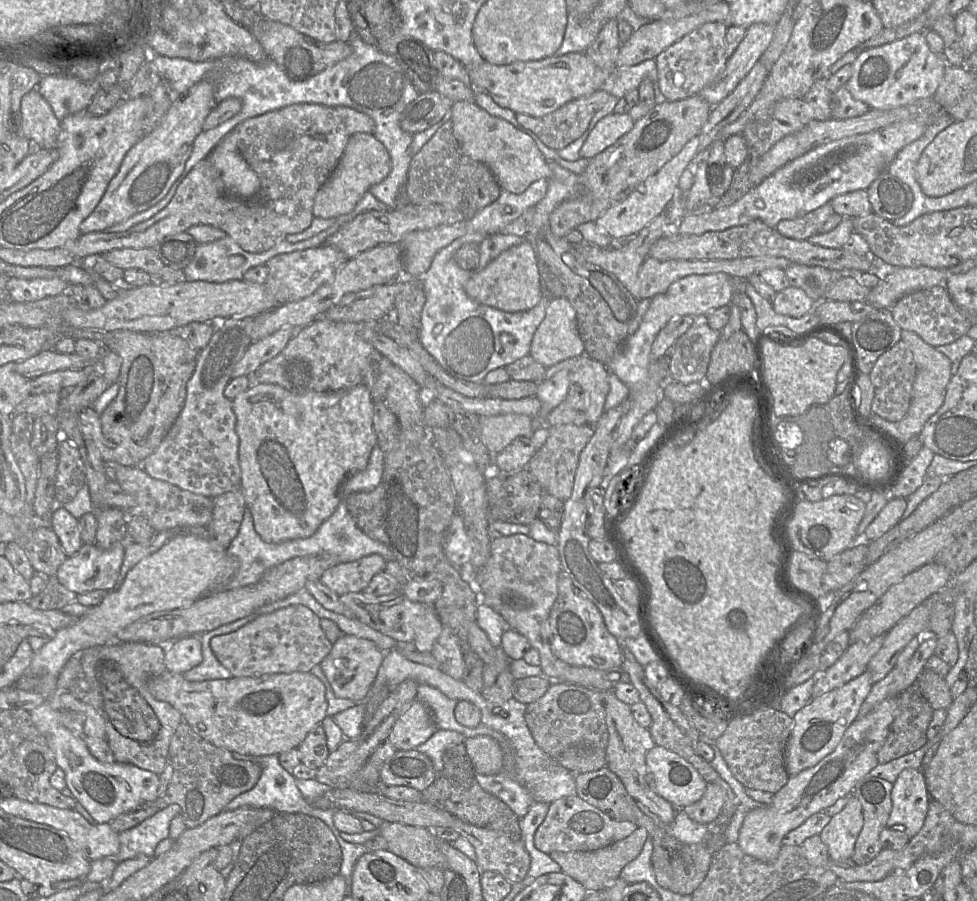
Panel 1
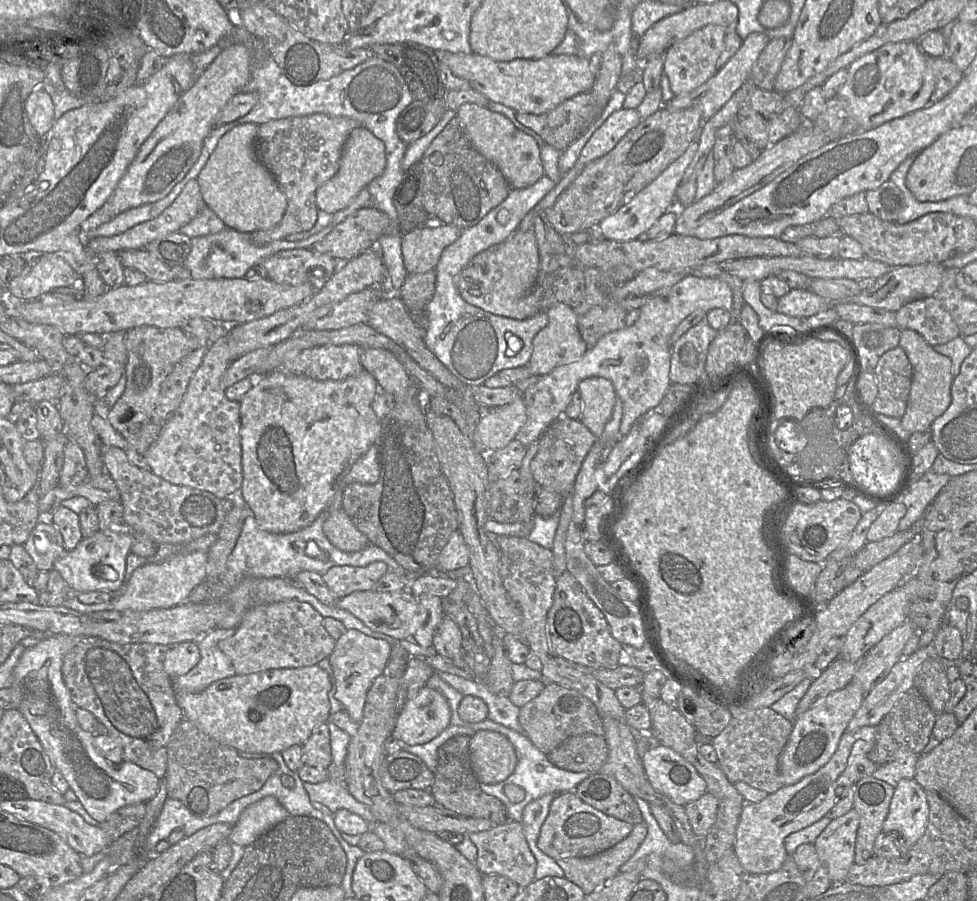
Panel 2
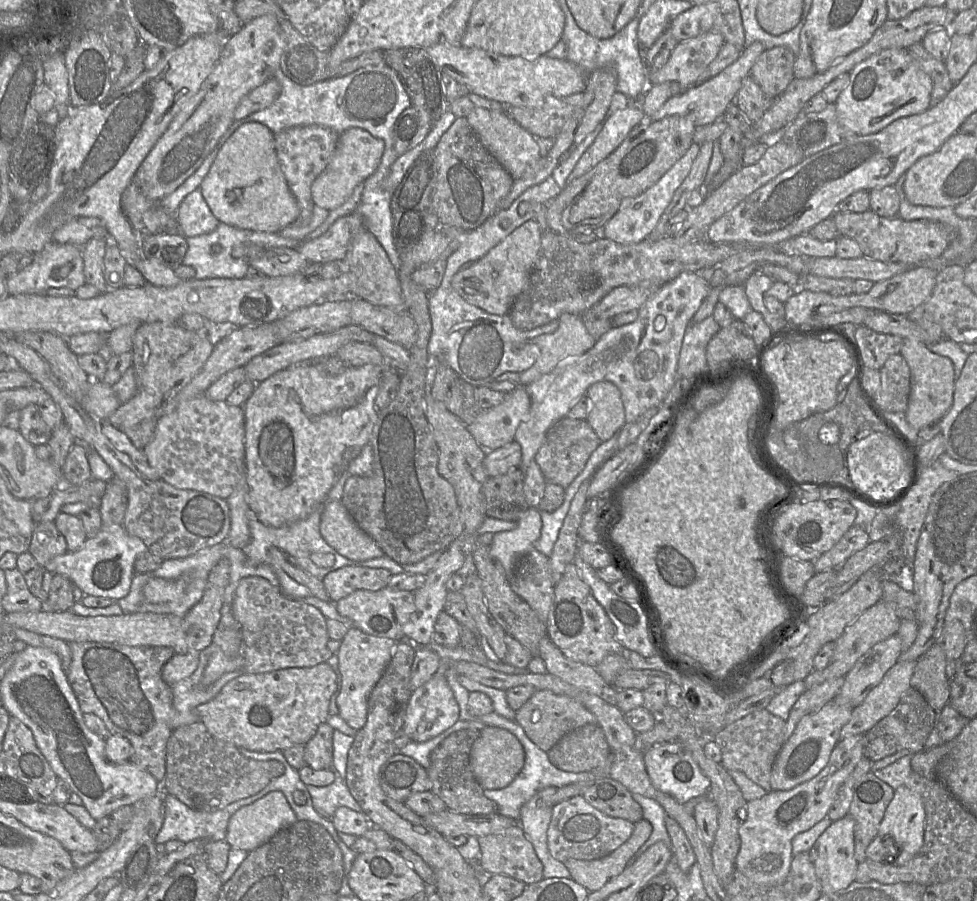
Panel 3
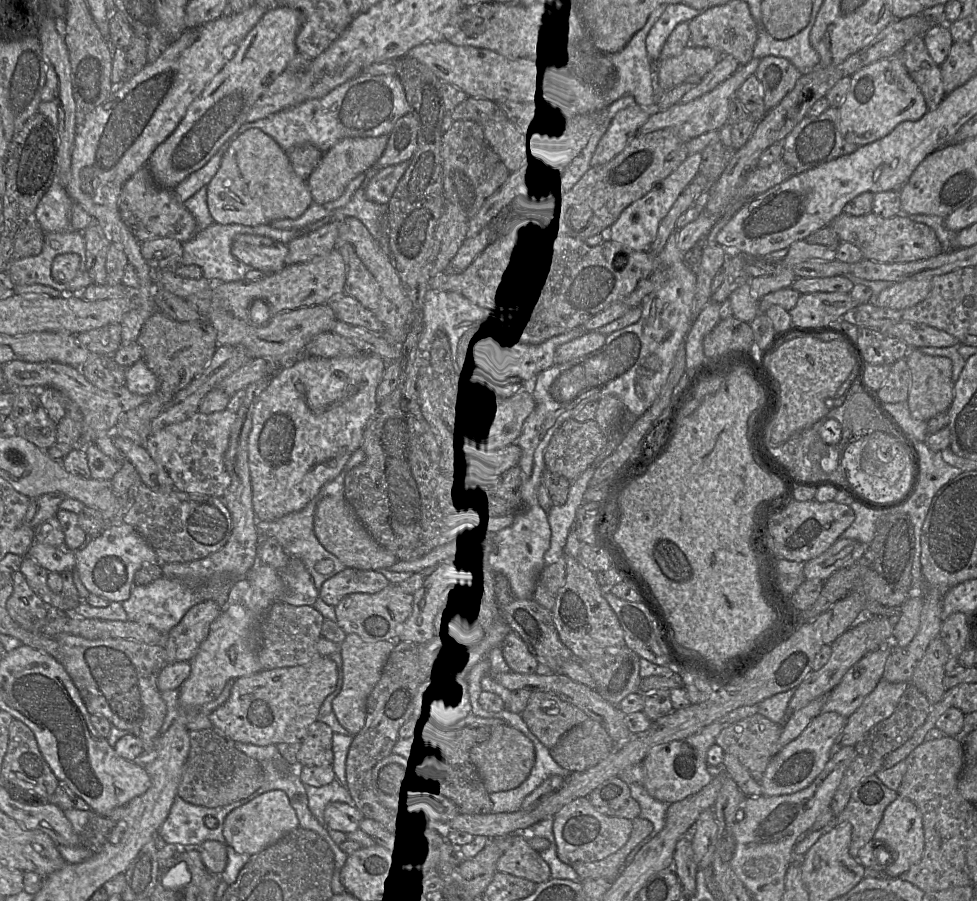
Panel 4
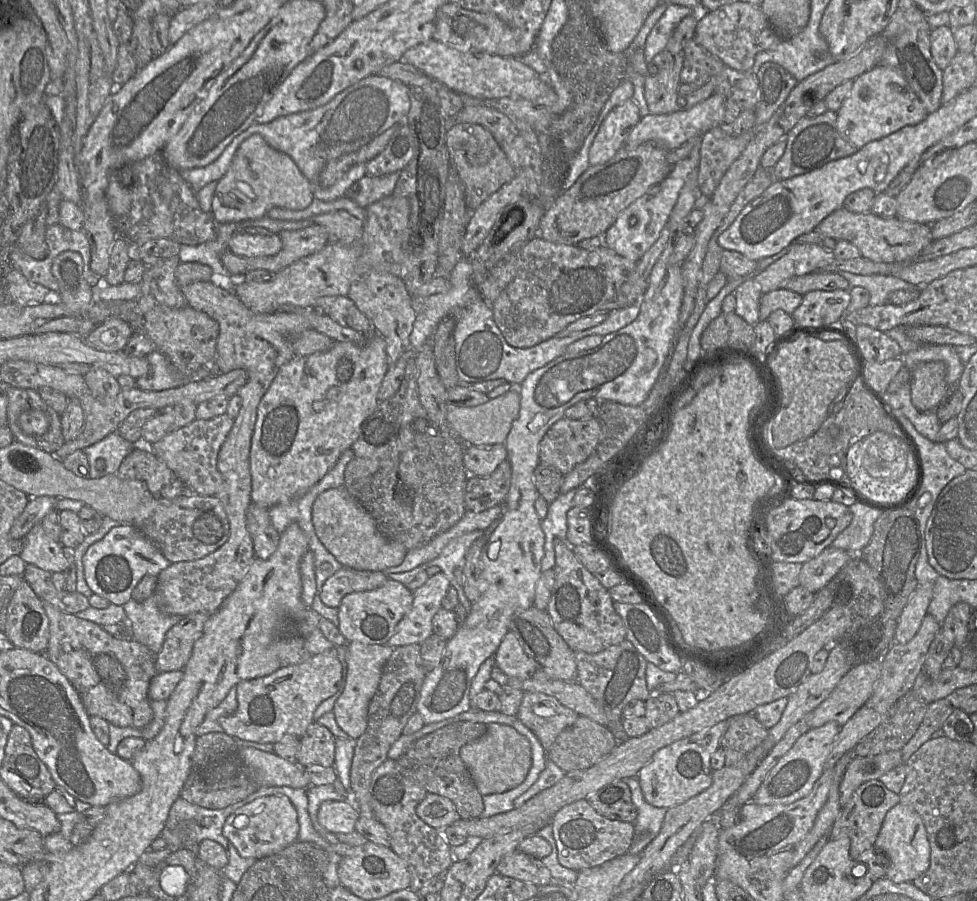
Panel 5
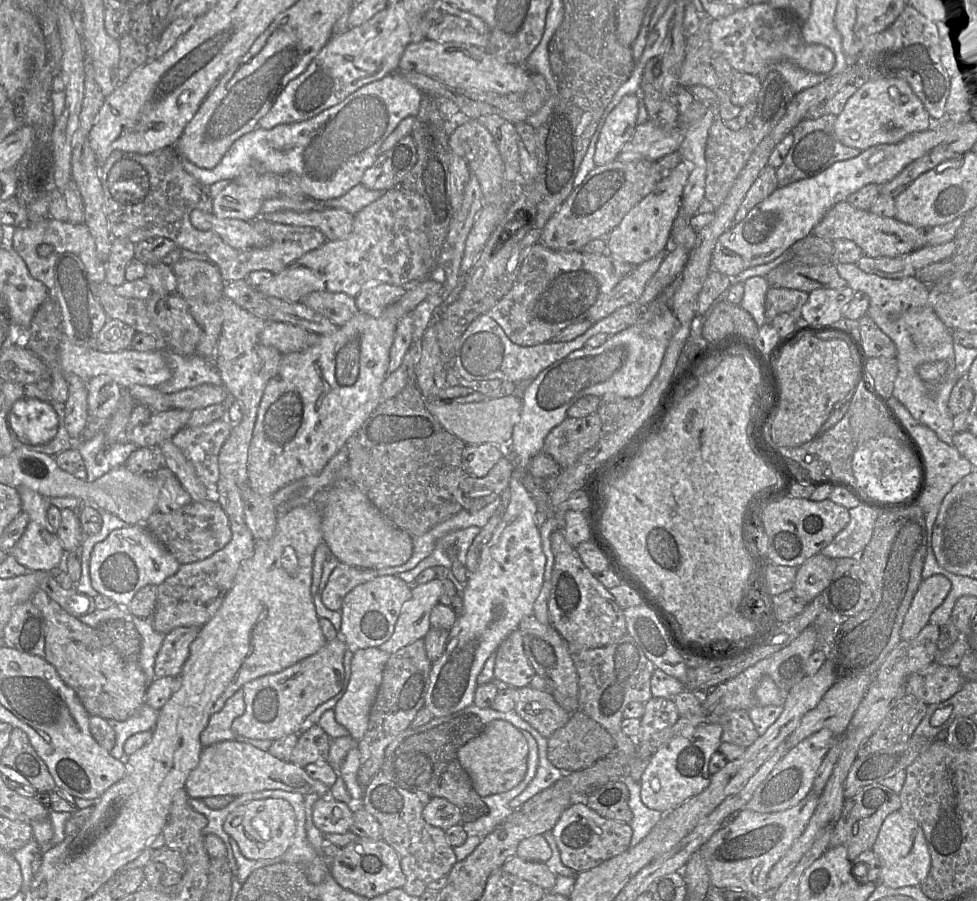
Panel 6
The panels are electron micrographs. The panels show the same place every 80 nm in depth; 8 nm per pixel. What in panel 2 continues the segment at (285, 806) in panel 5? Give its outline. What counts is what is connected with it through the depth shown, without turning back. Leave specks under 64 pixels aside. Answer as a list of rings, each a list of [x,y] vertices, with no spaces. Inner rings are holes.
[[[266,796],[241,812],[228,841],[246,847],[289,816],[274,796]]]

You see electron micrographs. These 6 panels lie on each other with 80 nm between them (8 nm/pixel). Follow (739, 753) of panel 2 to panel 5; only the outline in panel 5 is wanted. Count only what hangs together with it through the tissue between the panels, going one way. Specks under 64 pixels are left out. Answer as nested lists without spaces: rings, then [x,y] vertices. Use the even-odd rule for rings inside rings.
[[[752,714],[735,715],[728,719],[720,747],[747,754],[765,740],[768,730]]]

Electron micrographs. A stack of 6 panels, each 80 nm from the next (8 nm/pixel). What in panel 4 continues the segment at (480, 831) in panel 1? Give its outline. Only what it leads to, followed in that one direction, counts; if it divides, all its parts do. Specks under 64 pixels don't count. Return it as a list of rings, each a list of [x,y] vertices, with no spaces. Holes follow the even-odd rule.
[[[522,833],[512,834],[510,847],[497,862],[497,872],[523,878],[537,885],[552,879],[548,864],[529,846]]]

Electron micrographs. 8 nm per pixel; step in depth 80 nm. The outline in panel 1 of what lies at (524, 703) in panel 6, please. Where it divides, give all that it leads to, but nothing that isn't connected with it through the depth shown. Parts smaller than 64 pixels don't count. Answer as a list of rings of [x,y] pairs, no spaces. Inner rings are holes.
[[[552,682],[538,700],[527,705],[525,721],[537,745],[552,758],[570,747],[603,747],[608,741],[602,694],[578,684]]]

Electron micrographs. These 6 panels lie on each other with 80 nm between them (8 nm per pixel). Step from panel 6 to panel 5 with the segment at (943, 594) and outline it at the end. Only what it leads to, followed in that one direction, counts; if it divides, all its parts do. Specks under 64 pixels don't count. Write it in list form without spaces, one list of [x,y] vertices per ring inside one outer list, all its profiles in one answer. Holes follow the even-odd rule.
[[[920,584],[917,586],[898,618],[894,642],[905,644],[916,635],[923,618],[928,613],[932,596],[932,584]]]

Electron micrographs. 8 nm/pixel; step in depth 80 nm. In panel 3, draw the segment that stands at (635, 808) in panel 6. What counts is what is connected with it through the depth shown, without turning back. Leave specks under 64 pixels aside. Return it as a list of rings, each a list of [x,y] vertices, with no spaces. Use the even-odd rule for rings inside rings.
[[[632,793],[633,799],[641,806],[643,819],[652,825],[652,833],[647,841],[638,849],[634,856],[629,860],[629,864],[635,862],[650,846],[662,841],[670,845],[670,837],[666,830],[666,812],[664,808],[655,800],[644,797],[637,793]]]

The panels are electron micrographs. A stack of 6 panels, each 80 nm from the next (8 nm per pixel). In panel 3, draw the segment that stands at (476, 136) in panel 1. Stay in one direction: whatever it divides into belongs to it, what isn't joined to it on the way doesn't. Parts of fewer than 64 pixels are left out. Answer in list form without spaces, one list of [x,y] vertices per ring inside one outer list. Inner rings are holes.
[[[476,107],[468,114],[466,119],[481,143],[511,174],[514,180],[522,178],[527,167],[541,157],[539,145],[533,135],[509,115]]]

